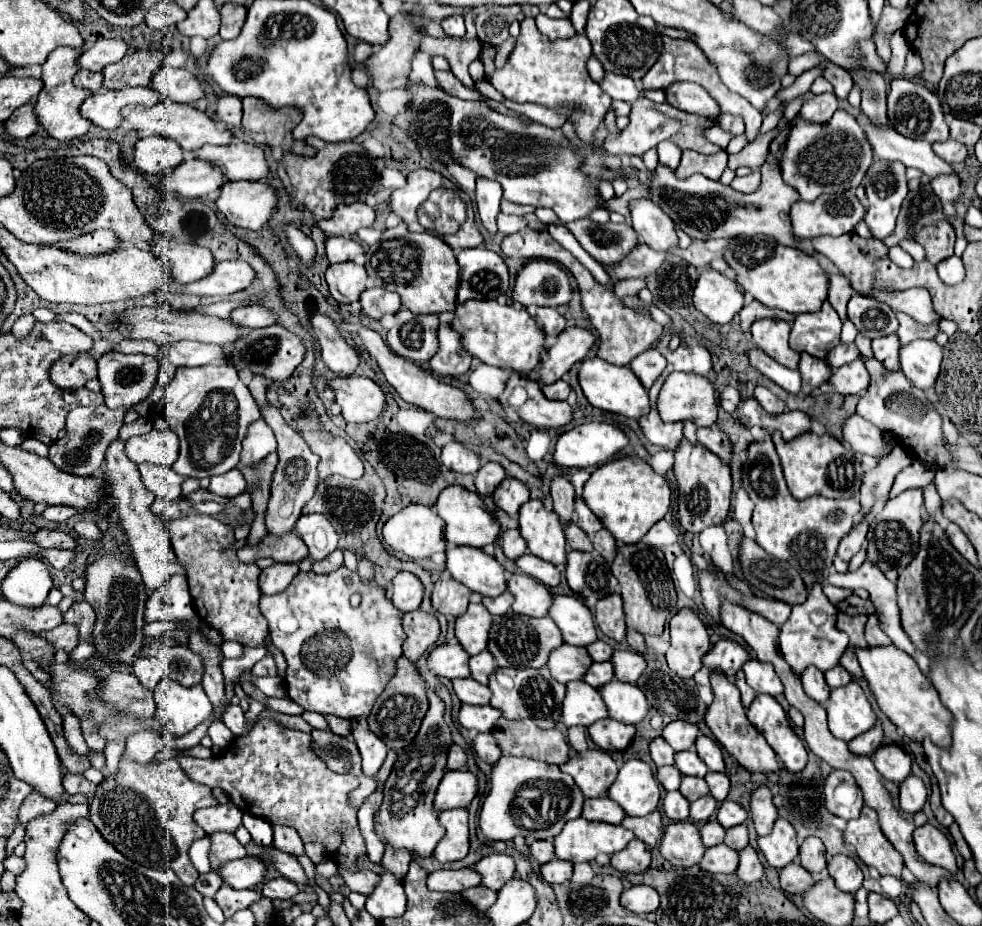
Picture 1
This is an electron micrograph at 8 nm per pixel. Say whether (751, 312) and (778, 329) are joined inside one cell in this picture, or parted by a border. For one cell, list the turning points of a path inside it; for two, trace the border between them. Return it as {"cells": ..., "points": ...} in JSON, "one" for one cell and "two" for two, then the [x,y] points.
{"cells":"two","points":[[750,333],[751,326],[757,320],[781,319],[791,323]]}

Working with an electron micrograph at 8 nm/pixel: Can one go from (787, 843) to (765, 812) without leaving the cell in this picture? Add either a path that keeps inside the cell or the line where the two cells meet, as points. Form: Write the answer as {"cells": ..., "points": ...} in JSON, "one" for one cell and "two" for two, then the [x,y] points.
{"cells":"two","points":[[759,837],[767,836],[767,834],[770,834],[772,832],[773,826],[775,825],[775,822],[780,817]]}

